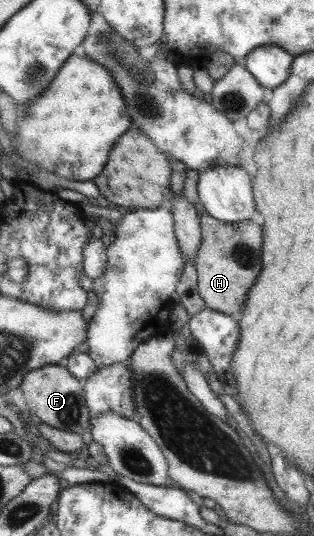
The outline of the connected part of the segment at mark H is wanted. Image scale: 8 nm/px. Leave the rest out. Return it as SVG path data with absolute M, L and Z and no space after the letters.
M204 212L199 217L201 242L194 259L197 290L206 308L226 315L240 312L245 307L245 297L255 284L261 265L263 231L250 220L222 223Z

